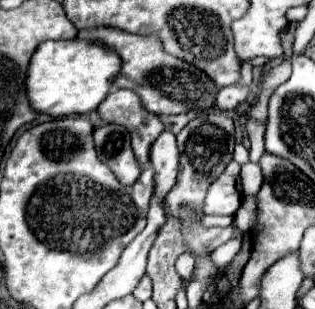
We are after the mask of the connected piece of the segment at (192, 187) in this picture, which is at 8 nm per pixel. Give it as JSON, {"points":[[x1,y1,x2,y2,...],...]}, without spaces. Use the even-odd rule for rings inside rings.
{"points":[[202,112,200,116,190,120,176,138,180,150,180,172,174,188,166,194,166,204,172,216,178,216,178,208,184,204,196,210,202,208,210,180,214,180,214,176,218,176,218,172,222,172,222,168,226,168,226,164,232,160,234,120,220,112,210,112,210,114]]}

